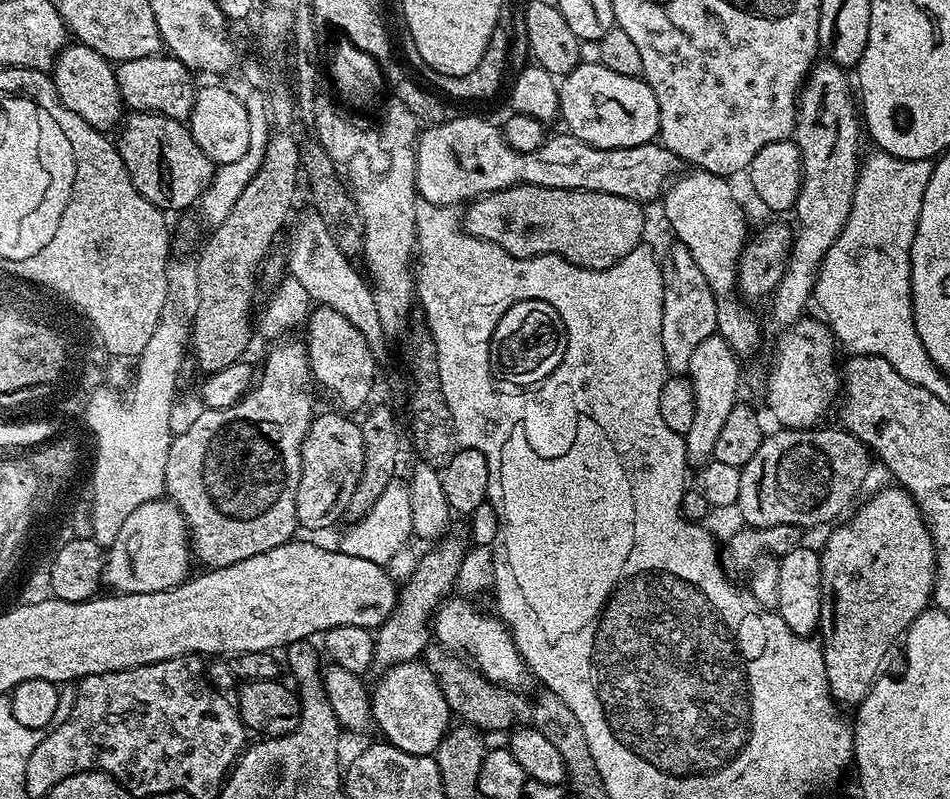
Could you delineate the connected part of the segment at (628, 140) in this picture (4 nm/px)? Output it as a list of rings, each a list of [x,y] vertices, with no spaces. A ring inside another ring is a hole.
[[[581,62],[558,84],[559,119],[569,133],[595,148],[629,148],[651,144],[660,134],[658,98],[640,76],[614,74],[598,62]]]

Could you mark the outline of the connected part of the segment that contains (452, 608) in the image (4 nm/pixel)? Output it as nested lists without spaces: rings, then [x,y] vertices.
[[[449,598],[436,609],[435,639],[440,639],[449,648],[449,653],[465,652],[469,656],[465,657],[493,684],[502,684],[513,690],[519,689],[519,684],[530,676],[530,669],[516,648],[508,625],[499,615],[487,616],[486,613],[479,612],[471,602],[473,601],[468,598]]]

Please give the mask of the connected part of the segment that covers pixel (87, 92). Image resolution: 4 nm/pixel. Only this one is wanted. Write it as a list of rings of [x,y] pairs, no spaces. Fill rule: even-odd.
[[[72,42],[60,51],[60,57],[50,69],[52,87],[58,90],[60,102],[67,110],[78,114],[90,126],[105,134],[111,133],[121,123],[126,109],[120,98],[113,61],[98,54],[90,46]]]

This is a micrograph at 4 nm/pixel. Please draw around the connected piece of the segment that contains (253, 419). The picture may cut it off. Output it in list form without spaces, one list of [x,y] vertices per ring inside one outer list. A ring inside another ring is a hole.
[[[303,339],[288,340],[277,343],[277,348],[264,360],[264,373],[259,373],[258,379],[249,388],[248,393],[234,406],[225,408],[205,407],[192,420],[192,425],[185,432],[177,431],[172,438],[170,454],[166,458],[166,478],[164,491],[167,499],[179,508],[185,522],[188,524],[190,547],[195,559],[204,563],[205,569],[225,568],[234,566],[234,562],[242,562],[242,558],[254,558],[254,554],[262,554],[266,550],[274,550],[274,546],[282,546],[293,539],[298,532],[296,518],[296,503],[298,502],[298,482],[302,478],[302,458],[304,457],[304,441],[308,439],[308,431],[312,429],[316,404],[312,401],[313,374],[312,367],[308,364],[308,346]]]

